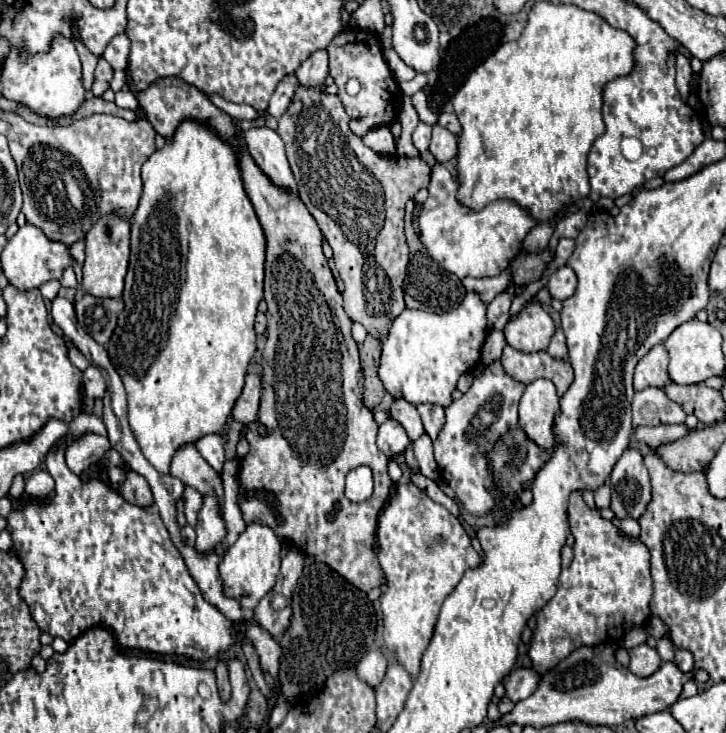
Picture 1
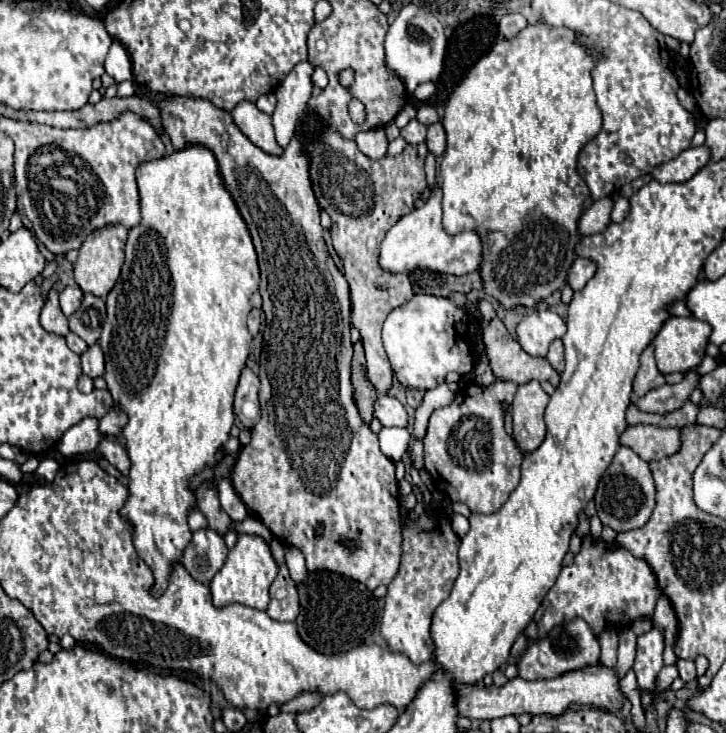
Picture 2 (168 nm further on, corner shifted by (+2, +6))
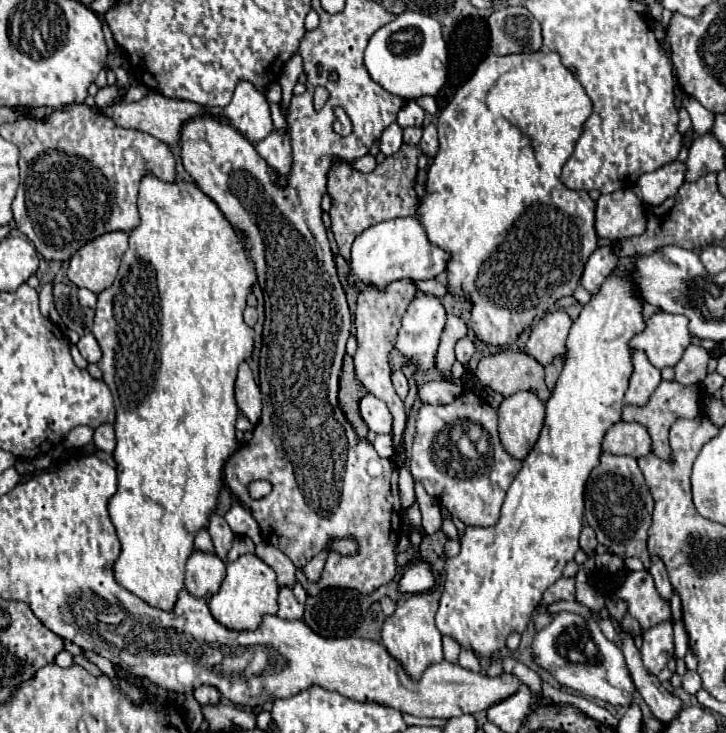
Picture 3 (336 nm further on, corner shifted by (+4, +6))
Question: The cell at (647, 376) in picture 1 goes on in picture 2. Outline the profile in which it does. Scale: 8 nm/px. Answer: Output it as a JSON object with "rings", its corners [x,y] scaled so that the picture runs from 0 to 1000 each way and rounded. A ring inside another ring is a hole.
{"rings":[[[894,471],[883,482],[883,498],[877,506],[877,514],[872,520],[872,539],[888,539],[891,533],[910,528],[916,523],[916,512],[905,503],[902,498],[902,484],[899,484],[899,471]]]}

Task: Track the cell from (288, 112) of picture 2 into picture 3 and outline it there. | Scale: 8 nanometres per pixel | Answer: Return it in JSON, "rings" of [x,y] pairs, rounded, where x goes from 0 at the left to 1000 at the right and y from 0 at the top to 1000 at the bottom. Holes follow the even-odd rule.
{"rings":[[[376,179],[371,187],[351,195],[351,203],[368,220],[368,225],[382,236],[382,252],[384,255],[395,252],[398,233],[401,233],[398,184],[387,184],[384,179]]]}

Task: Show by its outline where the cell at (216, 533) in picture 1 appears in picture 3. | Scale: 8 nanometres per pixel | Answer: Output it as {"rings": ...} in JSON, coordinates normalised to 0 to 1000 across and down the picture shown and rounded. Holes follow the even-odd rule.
{"rings":[[[269,752],[258,765],[255,801],[263,812],[288,817],[302,806],[310,787],[310,768],[299,757]]]}

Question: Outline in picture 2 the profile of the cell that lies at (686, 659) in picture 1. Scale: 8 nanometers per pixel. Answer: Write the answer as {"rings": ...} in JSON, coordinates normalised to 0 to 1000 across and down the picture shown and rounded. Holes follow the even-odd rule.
{"rings":[[[935,899],[935,902],[933,902],[933,915],[935,915],[935,924],[938,924],[944,932],[960,926],[960,924],[957,924],[957,905],[949,902],[949,899]]]}

